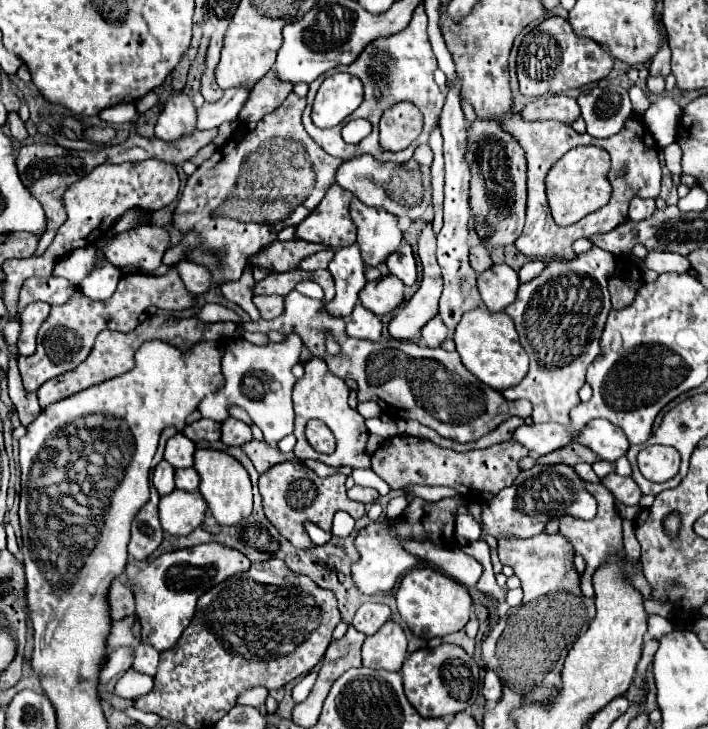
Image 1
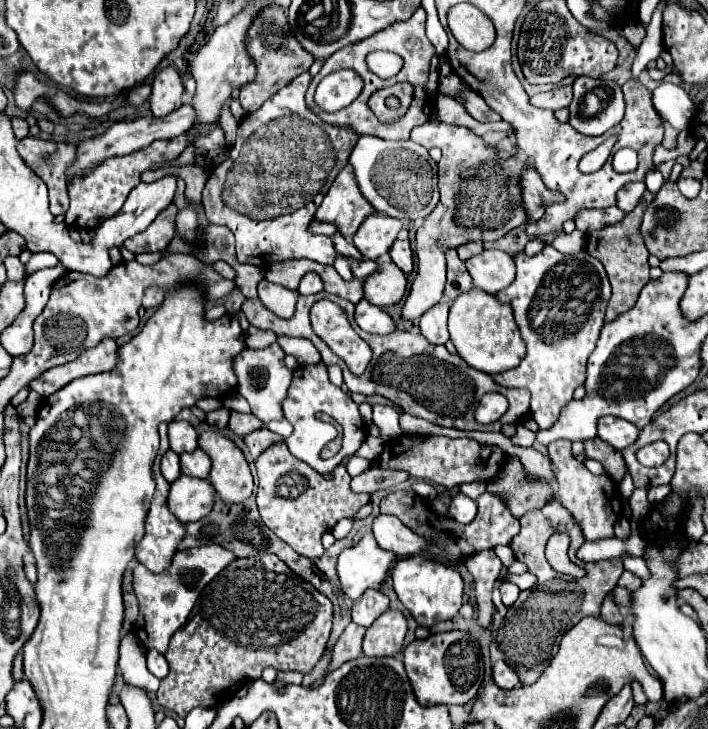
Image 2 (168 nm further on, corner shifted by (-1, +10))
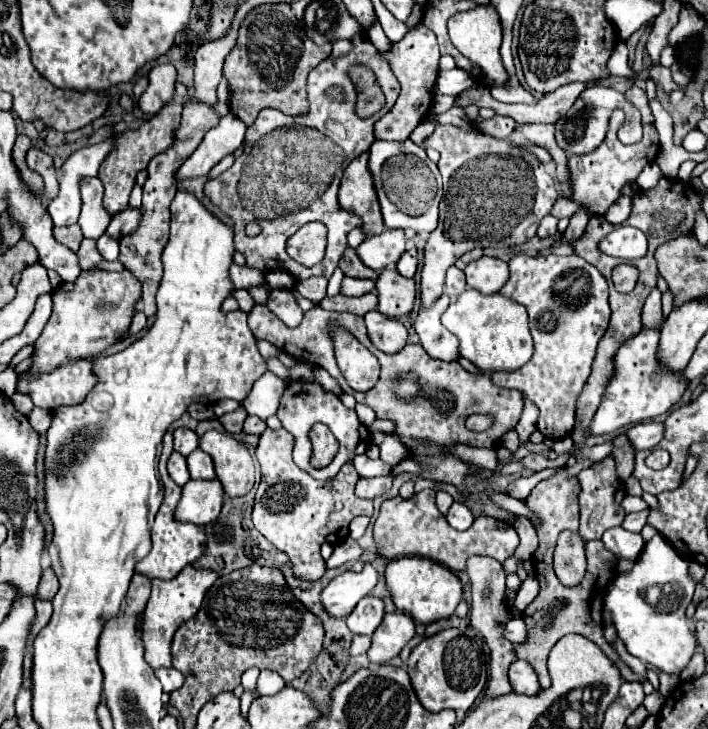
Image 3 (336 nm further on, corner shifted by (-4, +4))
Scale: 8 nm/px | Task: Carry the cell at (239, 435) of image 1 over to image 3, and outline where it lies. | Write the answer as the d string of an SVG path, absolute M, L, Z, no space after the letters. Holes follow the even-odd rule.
M247 416L245 426L243 426L243 432L245 432L245 434L263 434L265 428L267 428L265 420L261 420L261 418L257 418L257 416Z

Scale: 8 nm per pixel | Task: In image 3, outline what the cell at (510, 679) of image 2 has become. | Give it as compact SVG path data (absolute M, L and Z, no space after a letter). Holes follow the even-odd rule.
M515 660L511 664L511 668L509 668L509 682L513 686L513 692L517 692L517 694L533 696L533 694L541 692L541 686L539 686L535 670L531 670L531 664L523 662L523 660Z

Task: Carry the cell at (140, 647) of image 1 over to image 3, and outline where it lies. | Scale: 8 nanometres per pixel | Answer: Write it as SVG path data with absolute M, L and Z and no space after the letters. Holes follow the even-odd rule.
M159 668L159 670L155 670L155 676L161 680L163 692L167 692L167 694L179 690L183 686L183 682L185 682L183 674L179 670L175 670L175 668Z

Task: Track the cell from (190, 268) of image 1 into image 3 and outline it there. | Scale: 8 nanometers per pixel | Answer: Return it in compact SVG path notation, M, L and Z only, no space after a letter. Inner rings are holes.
M233 264L231 266L231 280L235 284L235 288L243 288L243 290L249 290L253 286L263 286L263 272L257 270L257 268L251 268L251 266L237 266Z

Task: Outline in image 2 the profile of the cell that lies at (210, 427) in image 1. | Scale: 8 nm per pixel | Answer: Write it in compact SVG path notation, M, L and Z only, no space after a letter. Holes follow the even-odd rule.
M220 408L220 410L214 410L214 412L208 412L208 414L206 414L206 424L212 426L212 428L222 430L222 428L226 428L226 424L228 424L228 416L230 416L230 412L228 412L226 408Z

